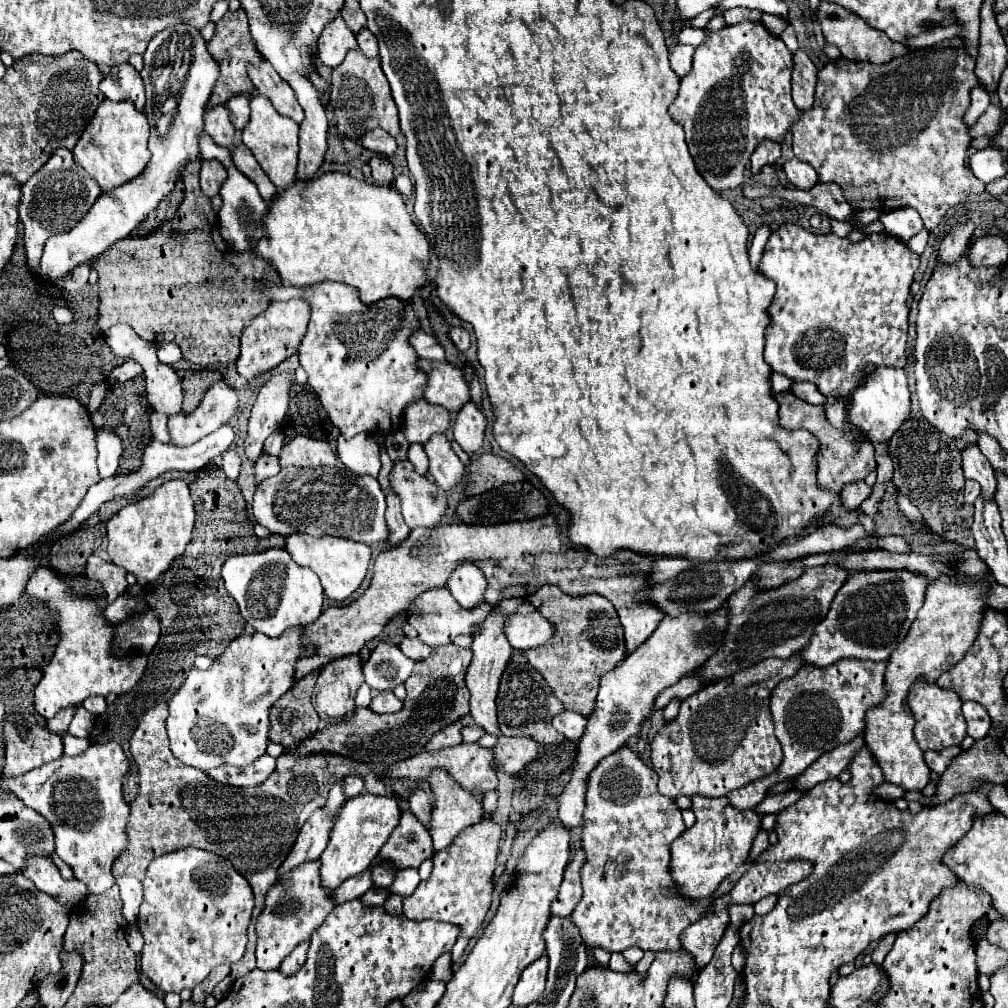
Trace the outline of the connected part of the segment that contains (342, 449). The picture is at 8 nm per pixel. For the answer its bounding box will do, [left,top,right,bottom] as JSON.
[338,433,380,473]

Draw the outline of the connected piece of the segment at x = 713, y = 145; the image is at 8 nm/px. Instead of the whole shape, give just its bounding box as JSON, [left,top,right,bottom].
[670,21,800,191]

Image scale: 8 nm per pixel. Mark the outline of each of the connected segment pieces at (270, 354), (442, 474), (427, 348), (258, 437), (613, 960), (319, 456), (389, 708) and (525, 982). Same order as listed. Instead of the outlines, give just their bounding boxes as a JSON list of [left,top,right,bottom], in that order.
[[236,299,310,379],[424,433,466,493],[410,329,444,361],[244,373,294,459],[608,952,634,973],[278,435,336,467],[370,691,402,713],[512,955,548,1007]]

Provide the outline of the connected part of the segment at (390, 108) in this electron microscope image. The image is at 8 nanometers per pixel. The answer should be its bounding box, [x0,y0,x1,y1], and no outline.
[330,49,400,139]

